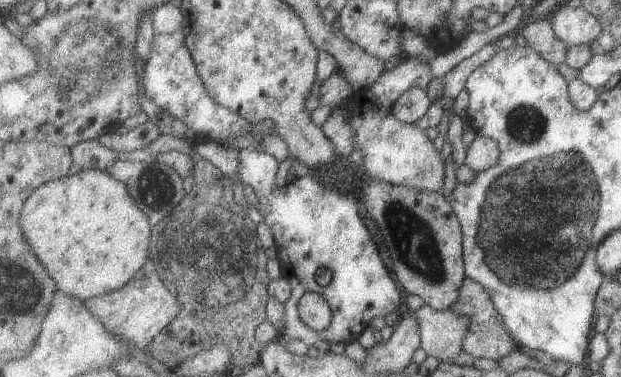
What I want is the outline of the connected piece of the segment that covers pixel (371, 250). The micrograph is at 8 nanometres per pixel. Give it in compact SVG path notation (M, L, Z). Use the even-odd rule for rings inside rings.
M242 146L240 169L242 178L244 178L244 183L252 188L253 196L256 196L260 202L259 209L264 215L265 222L274 232L274 240L285 276L293 284L293 297L286 302L286 318L284 318L286 326L279 329L281 337L288 344L297 339L302 340L310 348L320 340L328 340L330 343L338 342L338 344L340 342L348 344L360 340L360 336L372 326L374 318L386 318L392 312L398 313L402 302L405 302L400 284L396 282L397 278L394 278L392 270L386 266L382 250L360 212L360 199L352 196L350 191L344 192L340 186L328 186L326 182L322 182L318 178L315 170L310 170L310 173L304 177L296 176L290 184L283 187L276 186L276 174L278 174L279 166L280 162L271 153ZM320 268L332 270L333 279L327 286L318 284L316 274ZM307 292L322 294L332 306L334 320L330 328L317 331L304 322L300 303Z

